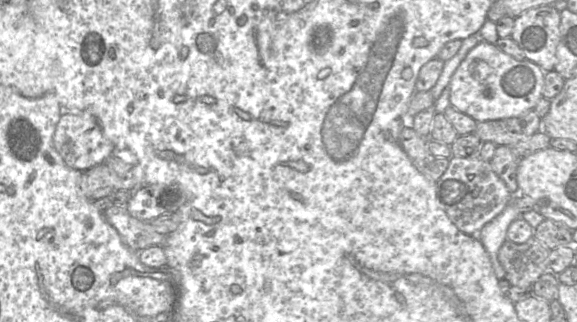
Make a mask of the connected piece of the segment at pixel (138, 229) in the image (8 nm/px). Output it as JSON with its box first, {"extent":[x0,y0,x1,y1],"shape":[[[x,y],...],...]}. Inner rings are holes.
{"extent":[102,205,167,251],"shape":[[[126,205],[113,206],[102,212],[124,244],[132,251],[141,251],[156,245],[163,246],[167,239],[167,235],[156,232],[150,222],[131,216]]]}

